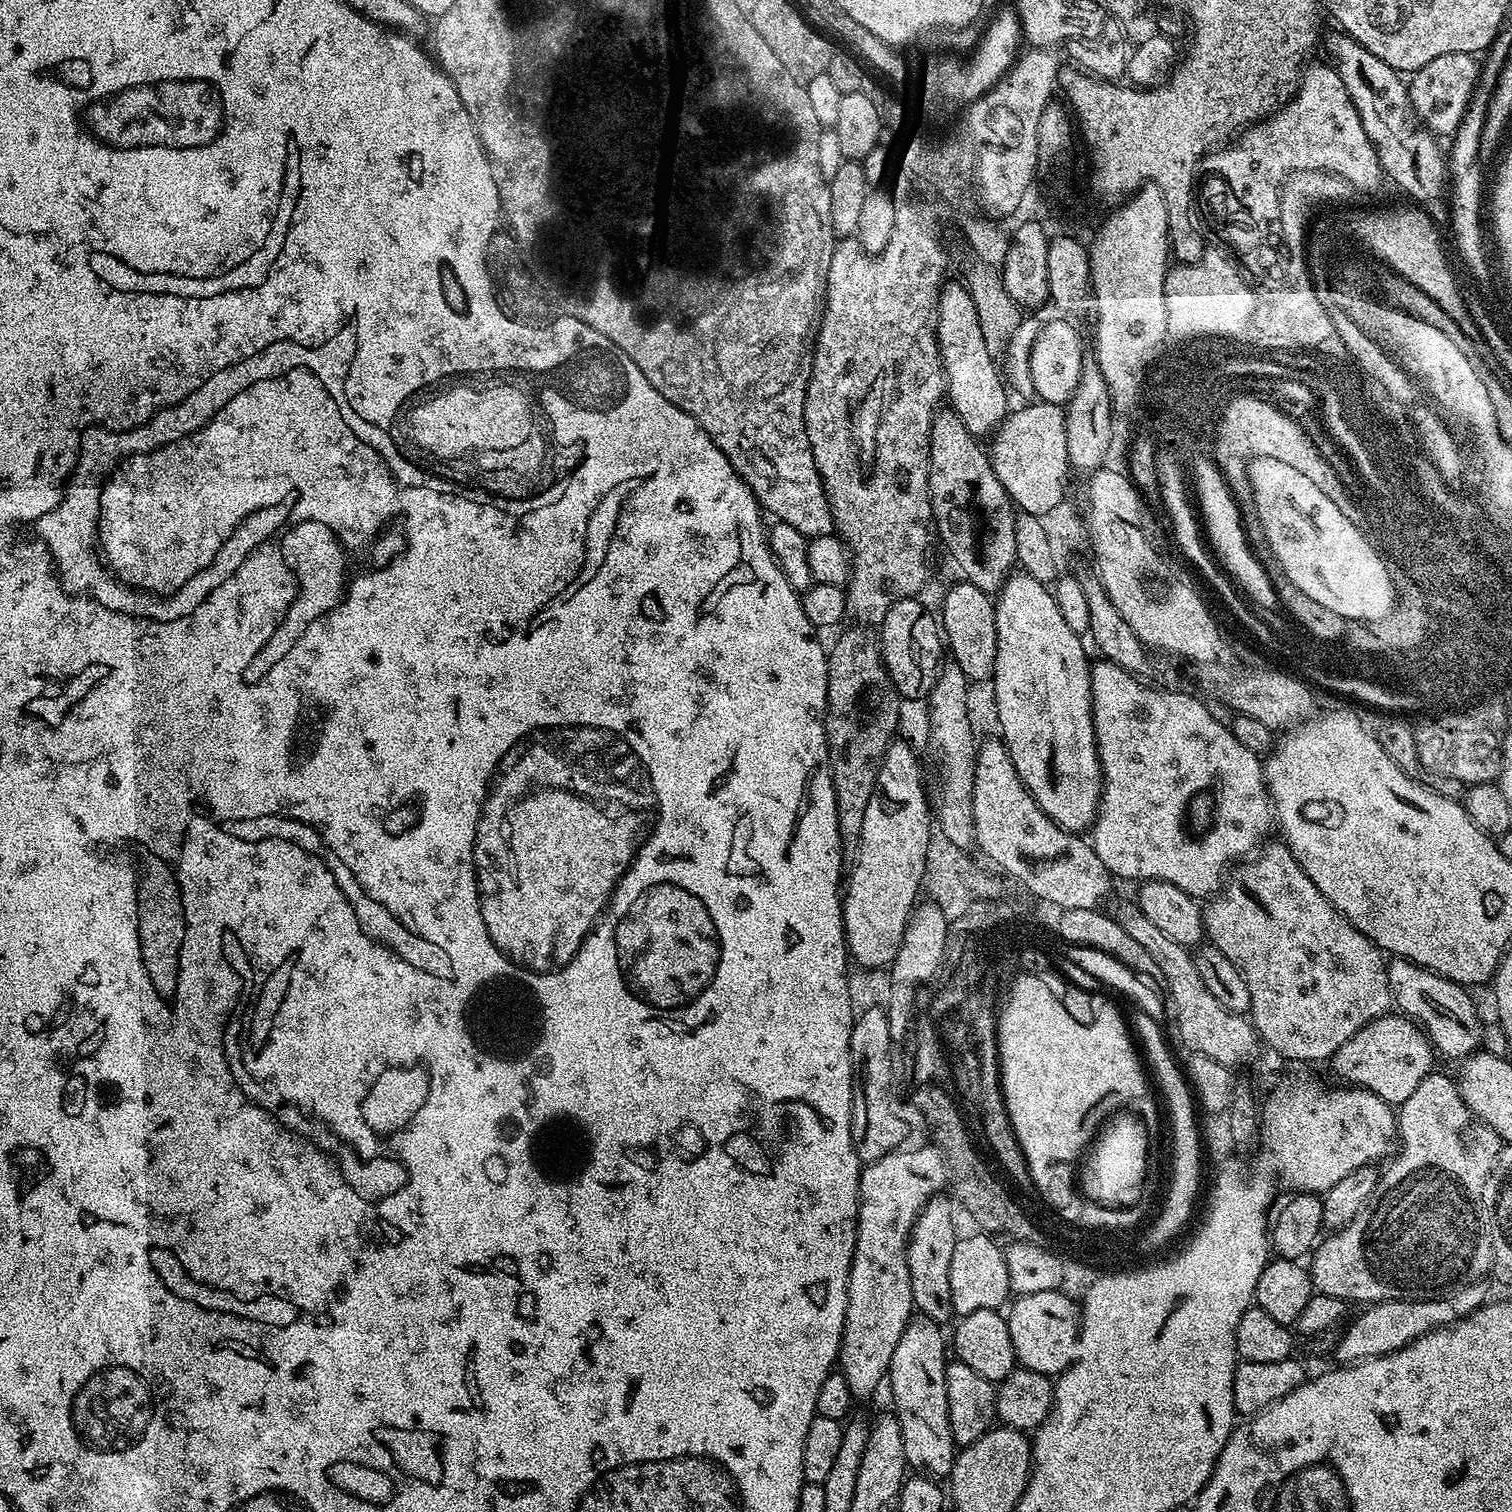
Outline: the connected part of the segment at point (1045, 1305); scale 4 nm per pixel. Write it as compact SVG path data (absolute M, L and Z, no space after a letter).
M1042 1290L1042 1294L1016 1296L1011 1304L1012 1309L1006 1312L1006 1319L1017 1365L1049 1378L1065 1372L1078 1355L1081 1305L1077 1301L1075 1304L1064 1290Z

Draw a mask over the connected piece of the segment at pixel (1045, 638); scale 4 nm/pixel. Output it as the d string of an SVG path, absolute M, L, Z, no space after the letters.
M1013 571L1001 586L994 603L996 605L996 629L998 630L998 654L990 687L992 687L993 694L996 695L996 720L1000 723L999 739L1003 740L1010 754L1010 762L1014 762L1014 770L1018 770L1018 778L1022 778L1034 802L1038 802L1038 806L1059 828L1064 828L1067 832L1083 833L1091 829L1096 820L1096 811L1100 805L1100 790L1104 786L1104 773L1100 771L1100 756L1096 753L1096 727L1092 721L1092 670L1090 659L1088 660L1087 654L1084 653L1085 641L1078 634L1074 634L1070 626L1066 626L1062 613L1058 611L1058 602L1053 589L1026 571Z

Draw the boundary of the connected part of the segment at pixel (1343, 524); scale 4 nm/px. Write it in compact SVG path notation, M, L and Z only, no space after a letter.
M1271 454L1255 457L1247 465L1247 470L1250 486L1253 487L1254 515L1264 527L1270 553L1281 564L1286 578L1294 586L1342 618L1377 622L1393 612L1398 604L1398 592L1389 565L1368 541L1368 537L1359 532L1354 522L1350 522L1350 518L1346 518L1346 514L1342 514L1342 510L1330 498L1326 498L1326 494L1322 494L1322 490L1310 478L1306 478L1306 474L1302 474L1302 470L1294 470L1294 466L1288 466Z

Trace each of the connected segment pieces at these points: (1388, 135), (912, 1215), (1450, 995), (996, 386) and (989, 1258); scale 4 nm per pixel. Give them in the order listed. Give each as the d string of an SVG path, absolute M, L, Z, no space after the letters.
M1334 32L1329 39L1325 39L1325 46L1333 60L1333 68L1345 83L1346 92L1358 110L1362 128L1378 154L1385 175L1391 183L1393 180L1412 197L1411 201L1423 208L1431 218L1443 219L1448 210L1447 157L1439 146L1439 139L1427 129L1418 128L1417 123L1410 119L1411 104L1403 77L1344 33Z
M935 1146L897 1150L878 1158L867 1165L860 1174L860 1205L856 1219L856 1249L848 1279L846 1322L842 1330L842 1342L838 1357L839 1371L843 1372L850 1385L850 1394L864 1400L876 1392L876 1387L885 1383L890 1358L914 1315L911 1296L910 1268L907 1266L908 1239L923 1208L932 1196L943 1193L948 1179L948 1164L944 1155Z
M1392 958L1387 961L1388 966L1388 985L1392 995L1392 1003L1403 1015L1409 1016L1423 1028L1428 1039L1432 1041L1432 1047L1437 1053L1440 1052L1448 1060L1459 1062L1465 1056L1472 1055L1481 1047L1480 1033L1482 1031L1482 1019L1476 1013L1476 1004L1472 1001L1472 996L1467 987L1462 984L1455 984L1450 978L1439 976L1437 972L1426 970L1409 960Z
M948 282L940 289L940 301L936 307L936 341L940 347L940 357L944 359L946 400L952 403L949 404L951 411L962 418L962 426L966 426L972 436L991 437L1010 412L1010 392L997 361L992 360L986 350L978 313L963 283Z
M977 1232L974 1236L959 1237L950 1260L950 1294L953 1313L957 1317L978 1309L999 1309L1011 1293L1009 1268L1003 1249L989 1235Z

